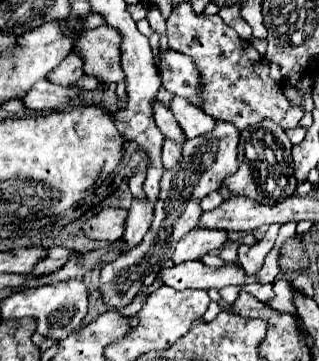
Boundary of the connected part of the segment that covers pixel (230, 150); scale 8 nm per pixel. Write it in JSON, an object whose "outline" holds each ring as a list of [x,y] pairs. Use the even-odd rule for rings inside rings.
{"outline":[[[217,122],[213,132],[197,136],[193,140],[187,140],[187,144],[183,144],[179,164],[163,174],[159,200],[155,202],[153,222],[149,232],[145,234],[145,240],[137,248],[129,250],[127,256],[121,254],[117,256],[117,260],[101,268],[99,294],[107,308],[117,310],[131,304],[131,300],[135,298],[137,290],[143,284],[143,278],[159,272],[163,264],[173,256],[179,238],[197,226],[203,214],[199,206],[203,196],[215,192],[215,188],[219,188],[219,184],[223,184],[227,176],[237,172],[237,142],[239,142],[239,130],[235,130],[233,124]]]}

